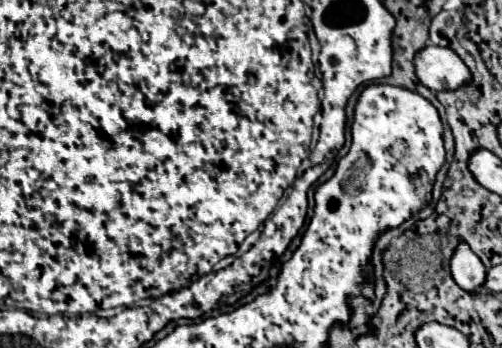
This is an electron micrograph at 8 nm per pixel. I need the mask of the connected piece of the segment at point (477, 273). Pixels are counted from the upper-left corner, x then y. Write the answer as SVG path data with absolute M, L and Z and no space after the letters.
M467 245L457 247L457 253L451 259L451 273L463 291L479 293L485 285L485 267Z

